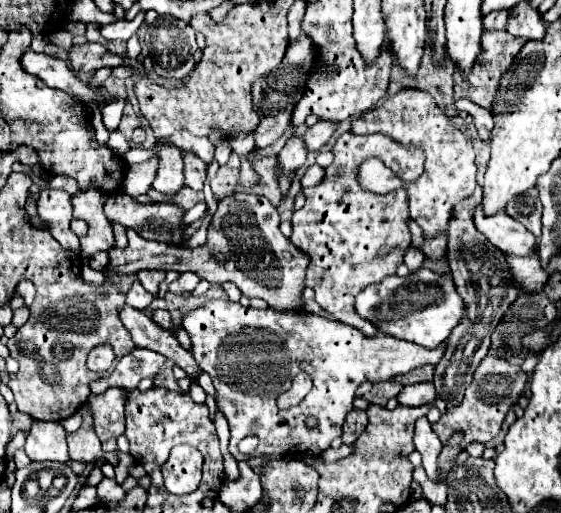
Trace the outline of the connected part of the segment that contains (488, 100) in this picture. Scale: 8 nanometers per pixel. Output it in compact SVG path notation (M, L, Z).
M489 31L489 33L483 33L481 37L481 53L477 55L477 61L471 69L471 73L467 75L467 79L463 81L463 85L455 85L455 99L459 97L465 97L469 101L473 101L475 105L491 111L493 109L493 97L495 97L495 91L499 87L499 81L501 81L501 75L511 67L515 55L523 49L527 41L521 41L505 31Z

